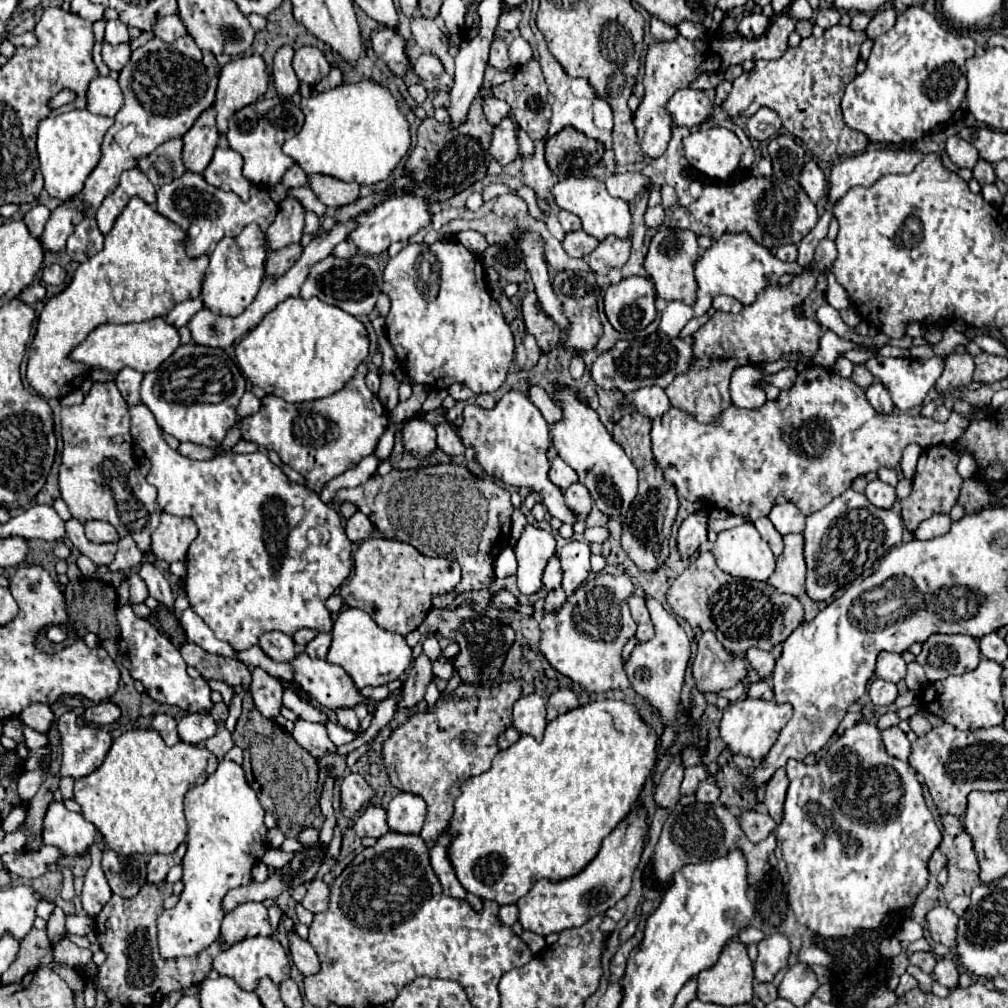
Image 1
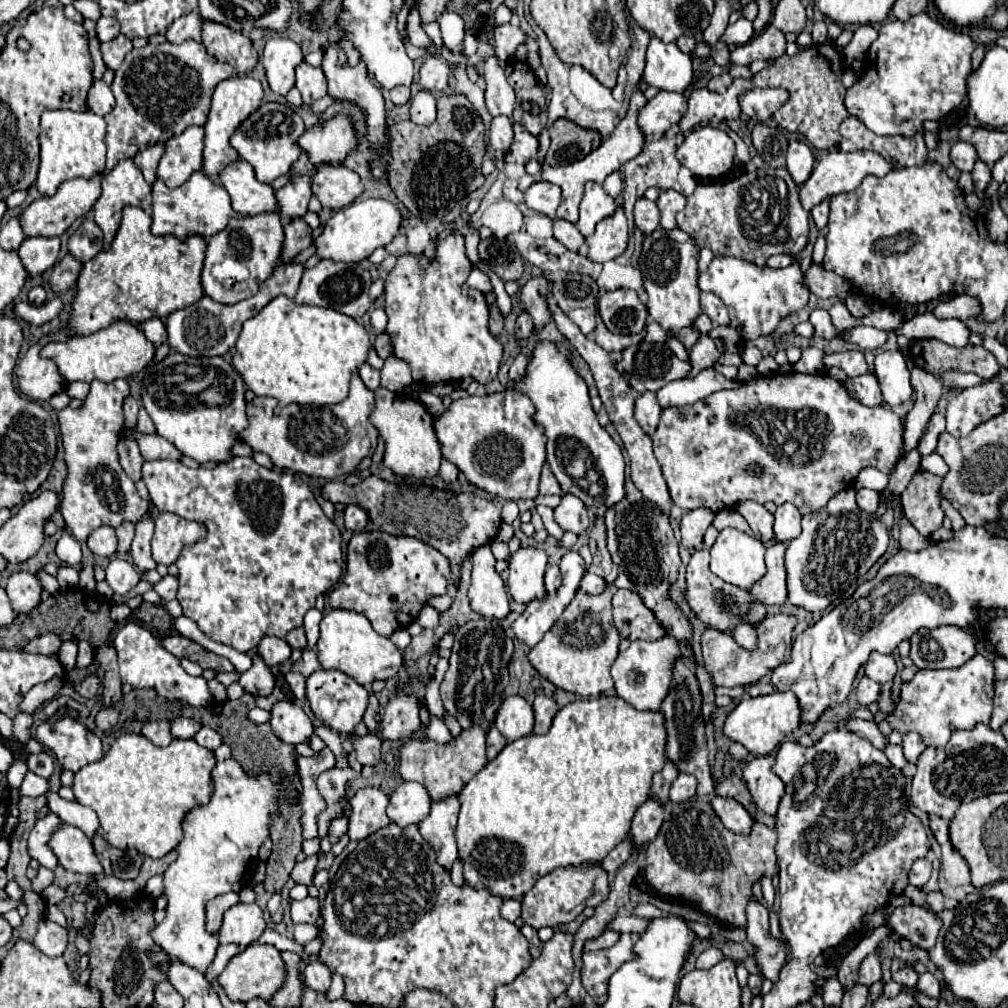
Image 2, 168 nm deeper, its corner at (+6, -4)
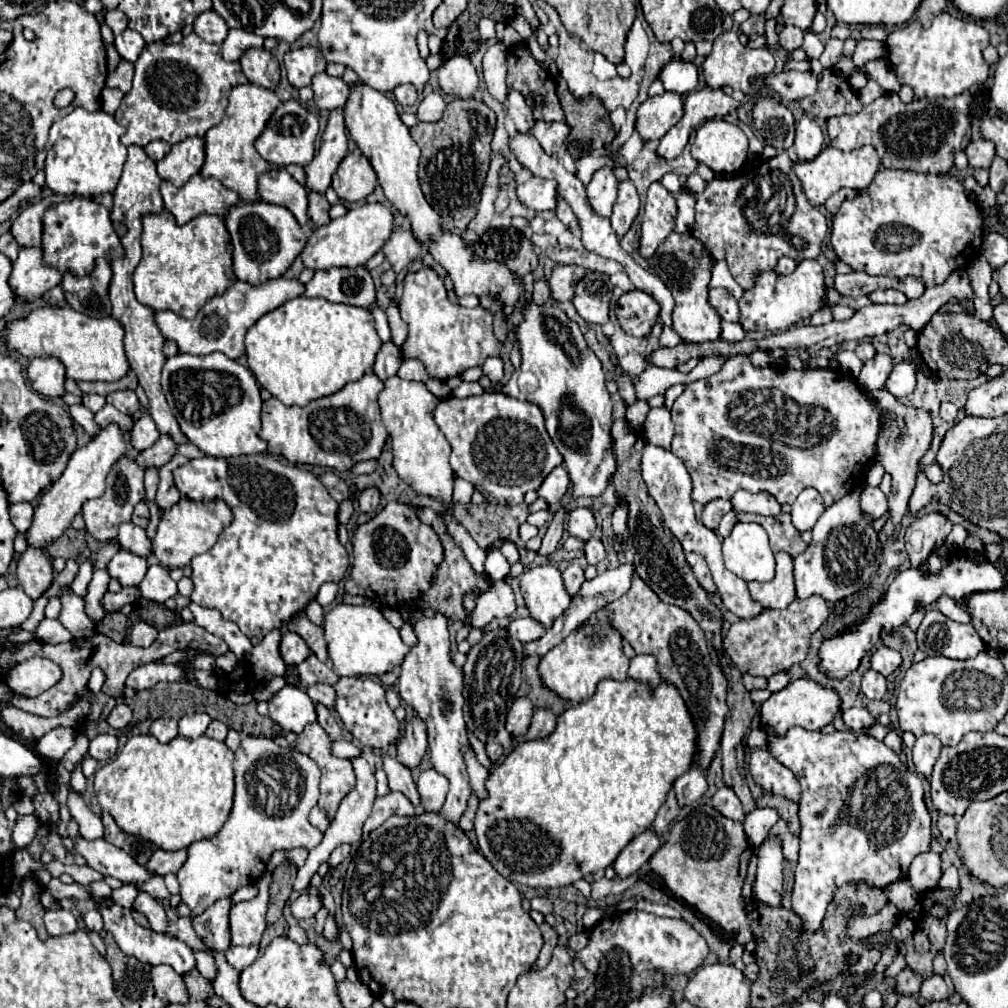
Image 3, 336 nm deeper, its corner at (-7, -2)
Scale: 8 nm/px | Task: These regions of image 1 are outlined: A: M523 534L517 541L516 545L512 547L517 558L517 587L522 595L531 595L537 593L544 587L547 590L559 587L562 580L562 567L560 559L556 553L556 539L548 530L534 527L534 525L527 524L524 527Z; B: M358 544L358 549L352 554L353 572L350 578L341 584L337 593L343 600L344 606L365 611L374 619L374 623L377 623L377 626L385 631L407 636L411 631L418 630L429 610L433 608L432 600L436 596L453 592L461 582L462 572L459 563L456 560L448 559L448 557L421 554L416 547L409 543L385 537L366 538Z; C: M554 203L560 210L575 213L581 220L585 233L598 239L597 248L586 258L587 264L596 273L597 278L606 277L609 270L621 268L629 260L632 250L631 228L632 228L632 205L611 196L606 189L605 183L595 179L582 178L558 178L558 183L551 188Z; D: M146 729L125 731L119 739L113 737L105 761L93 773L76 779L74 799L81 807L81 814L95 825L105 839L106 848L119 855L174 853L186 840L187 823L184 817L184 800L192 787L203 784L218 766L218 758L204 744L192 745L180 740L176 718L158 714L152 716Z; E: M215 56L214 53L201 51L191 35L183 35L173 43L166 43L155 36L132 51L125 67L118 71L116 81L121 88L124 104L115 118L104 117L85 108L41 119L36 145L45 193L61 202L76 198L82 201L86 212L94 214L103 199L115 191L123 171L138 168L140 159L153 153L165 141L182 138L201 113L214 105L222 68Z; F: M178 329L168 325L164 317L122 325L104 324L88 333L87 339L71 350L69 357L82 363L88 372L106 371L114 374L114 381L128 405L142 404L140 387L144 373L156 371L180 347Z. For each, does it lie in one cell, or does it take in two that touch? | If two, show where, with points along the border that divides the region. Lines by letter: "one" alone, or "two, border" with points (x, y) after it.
A: two, border (556, 555), (544, 566), (541, 576), (543, 584)
B: one
C: two, border (629, 236), (620, 237), (609, 233), (599, 241)
D: two, border (148, 726), (152, 727), (168, 745), (180, 740)
E: two, border (114, 118), (112, 124), (103, 135), (98, 162), (90, 171), (83, 186), (74, 197)
F: two, border (143, 373), (129, 366), (124, 366), (115, 375)

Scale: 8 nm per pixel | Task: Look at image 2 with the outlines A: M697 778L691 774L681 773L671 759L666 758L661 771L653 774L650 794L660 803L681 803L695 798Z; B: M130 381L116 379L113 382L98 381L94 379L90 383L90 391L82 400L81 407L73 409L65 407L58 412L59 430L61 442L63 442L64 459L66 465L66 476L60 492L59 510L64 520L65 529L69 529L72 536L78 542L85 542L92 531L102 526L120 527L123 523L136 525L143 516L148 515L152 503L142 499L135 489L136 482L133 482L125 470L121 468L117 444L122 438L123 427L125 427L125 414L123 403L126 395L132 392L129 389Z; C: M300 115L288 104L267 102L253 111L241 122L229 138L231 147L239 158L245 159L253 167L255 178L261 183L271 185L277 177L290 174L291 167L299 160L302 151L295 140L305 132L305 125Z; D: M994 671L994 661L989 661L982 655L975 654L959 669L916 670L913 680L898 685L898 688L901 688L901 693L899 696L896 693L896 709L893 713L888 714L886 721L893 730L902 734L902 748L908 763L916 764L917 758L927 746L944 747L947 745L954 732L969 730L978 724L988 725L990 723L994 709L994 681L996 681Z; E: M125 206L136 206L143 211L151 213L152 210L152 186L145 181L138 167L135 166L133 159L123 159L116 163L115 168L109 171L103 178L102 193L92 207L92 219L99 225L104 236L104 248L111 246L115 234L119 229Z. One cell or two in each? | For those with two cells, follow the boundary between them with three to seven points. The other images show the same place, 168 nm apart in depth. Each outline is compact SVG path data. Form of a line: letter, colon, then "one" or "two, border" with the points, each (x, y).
A: two, border (680, 772), (670, 784), (670, 802)
B: one
C: one
D: two, border (902, 734), (908, 730), (914, 730), (927, 745)
E: one

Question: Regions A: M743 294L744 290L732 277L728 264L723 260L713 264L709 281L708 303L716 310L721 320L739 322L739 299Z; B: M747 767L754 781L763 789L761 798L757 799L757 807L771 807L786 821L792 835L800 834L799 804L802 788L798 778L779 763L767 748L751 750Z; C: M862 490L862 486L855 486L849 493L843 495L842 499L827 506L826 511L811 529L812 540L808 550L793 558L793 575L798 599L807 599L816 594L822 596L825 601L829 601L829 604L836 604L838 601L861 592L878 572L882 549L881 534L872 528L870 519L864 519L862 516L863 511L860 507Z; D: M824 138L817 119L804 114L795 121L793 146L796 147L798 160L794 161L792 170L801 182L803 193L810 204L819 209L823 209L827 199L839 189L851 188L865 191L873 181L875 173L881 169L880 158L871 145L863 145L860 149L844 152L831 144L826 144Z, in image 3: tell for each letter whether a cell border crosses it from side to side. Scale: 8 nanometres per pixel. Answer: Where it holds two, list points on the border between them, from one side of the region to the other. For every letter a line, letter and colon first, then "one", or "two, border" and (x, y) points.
A: two, border (709, 288), (724, 287), (738, 302)
B: two, border (764, 792), (785, 796), (796, 802)
C: one
D: two, border (825, 143), (811, 159), (798, 159)

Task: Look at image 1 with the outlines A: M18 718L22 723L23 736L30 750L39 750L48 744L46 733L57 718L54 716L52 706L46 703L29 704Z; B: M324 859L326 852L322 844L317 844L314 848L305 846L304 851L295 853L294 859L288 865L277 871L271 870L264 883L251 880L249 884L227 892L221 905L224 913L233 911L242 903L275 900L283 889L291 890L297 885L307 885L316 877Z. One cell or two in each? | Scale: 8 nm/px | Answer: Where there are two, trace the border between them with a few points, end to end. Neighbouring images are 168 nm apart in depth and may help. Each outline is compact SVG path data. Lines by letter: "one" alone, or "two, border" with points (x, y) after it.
A: two, border (22, 724), (24, 723), (45, 734)
B: one

